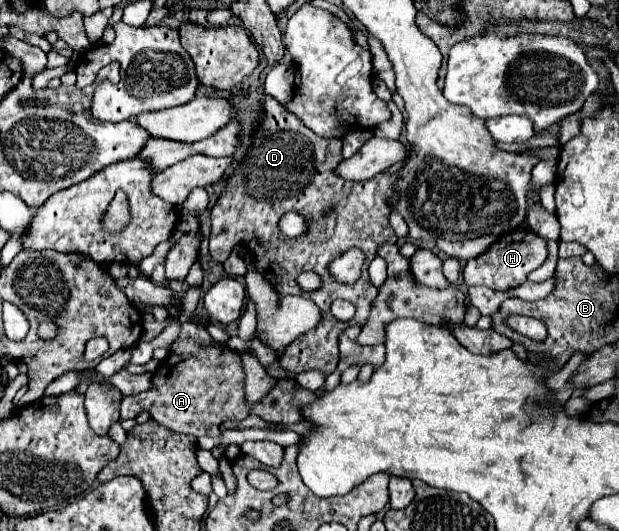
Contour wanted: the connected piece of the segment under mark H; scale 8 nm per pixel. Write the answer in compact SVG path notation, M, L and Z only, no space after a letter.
M513 230L507 232L503 236L499 236L499 240L481 256L467 260L465 268L463 268L463 278L467 286L487 286L491 290L513 290L519 284L523 284L527 280L527 274L537 270L547 258L547 248L545 248L545 240L539 238L539 234L535 234L533 230Z

